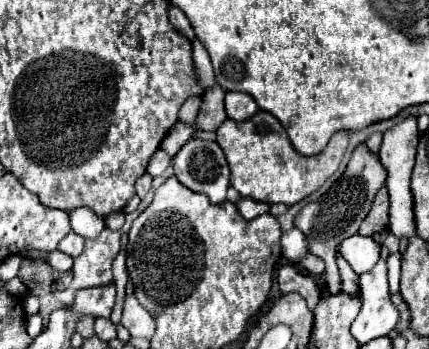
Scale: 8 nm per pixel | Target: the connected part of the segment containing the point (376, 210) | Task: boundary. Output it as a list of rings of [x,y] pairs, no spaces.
[[[382,188],[372,204],[370,214],[364,218],[364,222],[360,224],[358,234],[362,236],[372,236],[376,232],[382,232],[384,228],[388,228],[388,192],[386,188]]]

